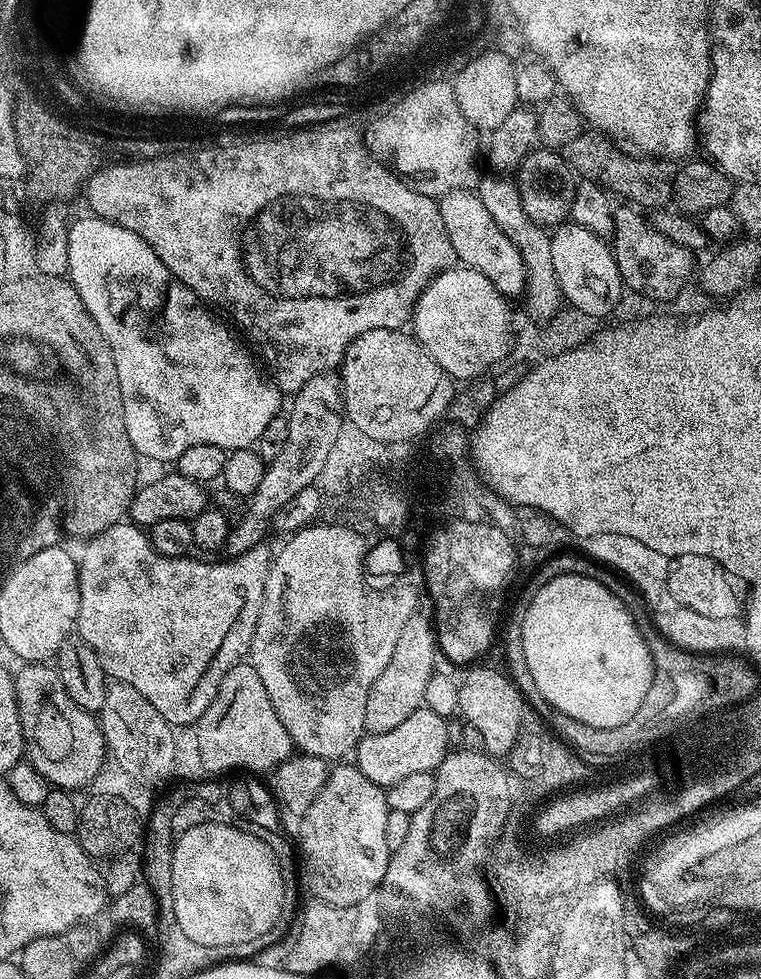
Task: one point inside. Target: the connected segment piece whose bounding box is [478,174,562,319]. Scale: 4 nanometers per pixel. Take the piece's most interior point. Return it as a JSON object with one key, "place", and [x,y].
{"place":[498,193]}

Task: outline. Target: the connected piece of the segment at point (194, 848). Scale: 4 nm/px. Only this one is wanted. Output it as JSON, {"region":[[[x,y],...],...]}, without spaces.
{"region":[[[196,824],[188,828],[184,833],[175,837],[173,846],[173,902],[174,914],[178,926],[182,926],[182,934],[190,938],[190,942],[198,942],[202,946],[234,946],[238,942],[250,942],[250,938],[256,938],[265,931],[271,931],[270,918],[274,914],[274,902],[286,902],[284,892],[284,876],[280,870],[280,864],[271,846],[262,839],[250,834],[244,828],[235,828],[232,824]]]}

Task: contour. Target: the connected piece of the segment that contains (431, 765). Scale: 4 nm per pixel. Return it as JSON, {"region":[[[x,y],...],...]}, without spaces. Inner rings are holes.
{"region":[[[421,706],[410,714],[394,730],[386,730],[386,734],[369,732],[356,743],[354,763],[357,768],[370,778],[379,788],[387,789],[394,786],[401,778],[409,774],[435,772],[440,763],[447,758],[449,746],[447,744],[447,724],[445,717],[434,714],[434,710]]]}

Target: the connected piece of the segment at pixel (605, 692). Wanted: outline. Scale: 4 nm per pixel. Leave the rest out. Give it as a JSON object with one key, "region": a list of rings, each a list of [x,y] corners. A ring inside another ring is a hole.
{"region":[[[566,574],[546,582],[524,615],[522,622],[522,650],[526,654],[526,666],[534,677],[538,694],[550,702],[562,714],[595,728],[622,726],[646,698],[652,680],[650,650],[638,634],[635,619],[630,618],[627,605],[621,602],[608,584],[589,576]]]}

